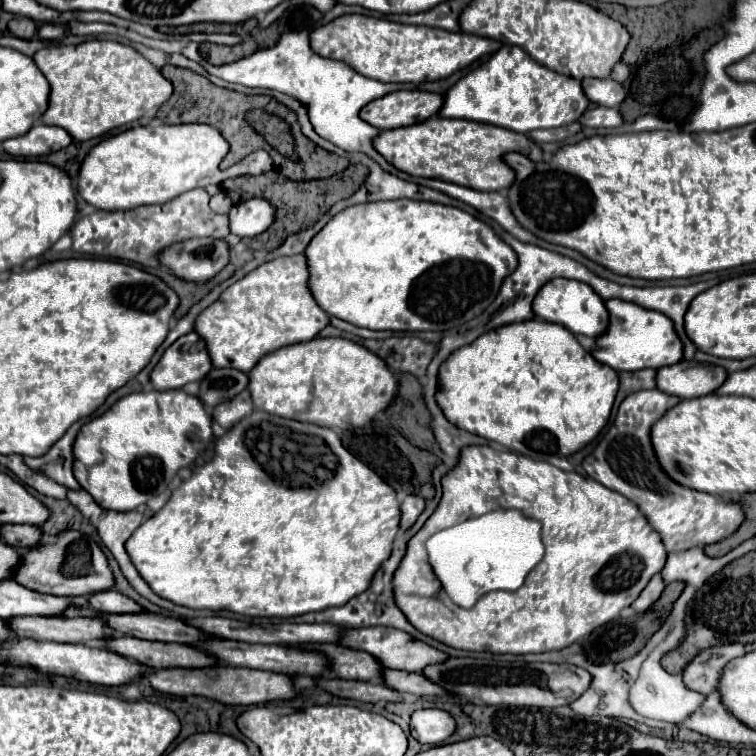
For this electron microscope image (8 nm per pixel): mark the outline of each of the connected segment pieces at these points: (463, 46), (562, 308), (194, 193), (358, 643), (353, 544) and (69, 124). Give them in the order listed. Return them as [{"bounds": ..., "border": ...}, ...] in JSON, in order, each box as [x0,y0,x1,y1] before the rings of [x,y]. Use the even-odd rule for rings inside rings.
[{"bounds":[310,14,502,84],"border":[[[346,14],[332,20],[326,26],[316,28],[310,34],[310,44],[316,54],[332,60],[342,60],[362,76],[398,84],[420,84],[428,80],[434,82],[448,78],[456,70],[470,66],[480,56],[492,54],[502,46],[496,40],[488,40],[466,32],[446,32],[428,26],[398,24],[362,14]]]},{"bounds":[532,278,610,338],"border":[[[566,278],[550,280],[536,294],[532,308],[538,318],[542,318],[546,322],[562,324],[564,328],[568,328],[574,334],[584,334],[584,336],[592,336],[592,338],[602,336],[610,324],[610,316],[604,306],[604,300],[598,298],[598,294],[594,290],[590,290],[590,286],[582,284],[580,280],[566,280]]]},{"bounds":[70,188,230,268],"border":[[[194,188],[170,202],[164,202],[162,206],[138,206],[138,210],[128,210],[128,212],[98,210],[90,216],[82,216],[76,220],[76,224],[70,230],[70,236],[74,240],[72,250],[80,254],[92,254],[92,256],[96,254],[106,258],[128,260],[140,266],[160,268],[158,254],[166,246],[172,246],[174,242],[184,242],[198,236],[226,238],[230,234],[228,214],[212,212],[208,206],[208,198],[210,196],[204,188]]]},{"bounds":[342,626,448,672],"border":[[[372,626],[372,628],[352,628],[344,634],[342,642],[348,648],[358,648],[364,650],[368,654],[372,654],[374,658],[380,658],[384,662],[386,668],[394,668],[394,670],[406,670],[406,672],[422,672],[422,666],[430,666],[434,662],[444,662],[448,654],[420,642],[414,640],[408,632],[396,630],[396,628],[386,628],[386,626]]]},{"bounds":[126,410,400,618],"border":[[[256,410],[254,414],[242,418],[234,428],[230,428],[222,438],[216,440],[216,456],[212,462],[194,470],[190,480],[184,480],[170,496],[168,504],[158,510],[152,518],[148,518],[126,542],[126,550],[142,574],[142,578],[150,584],[150,588],[176,604],[194,608],[194,610],[230,610],[242,616],[260,616],[260,618],[290,618],[302,616],[306,612],[320,612],[326,608],[336,608],[346,604],[350,598],[362,594],[370,588],[370,578],[374,578],[374,570],[382,566],[384,560],[392,554],[392,542],[396,538],[400,526],[400,502],[392,486],[388,486],[374,470],[354,458],[340,442],[334,430],[320,428],[314,424],[304,424],[296,420],[286,420],[280,416],[272,416],[268,412]]]},{"bounds":[34,40,174,142],"border":[[[88,40],[78,46],[48,46],[34,54],[34,62],[52,86],[50,106],[42,116],[42,122],[64,128],[76,142],[102,136],[112,128],[142,118],[148,110],[156,106],[160,108],[172,96],[174,90],[170,80],[166,80],[150,60],[146,60],[134,48],[114,40]]]}]

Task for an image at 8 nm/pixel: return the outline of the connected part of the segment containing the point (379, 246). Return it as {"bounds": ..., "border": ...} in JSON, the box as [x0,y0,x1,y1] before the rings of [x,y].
{"bounds":[306,200,518,330],"border":[[[388,200],[358,204],[336,214],[306,248],[310,290],[330,316],[370,330],[450,330],[476,318],[494,302],[504,278],[518,266],[514,250],[482,220],[444,204]]]}

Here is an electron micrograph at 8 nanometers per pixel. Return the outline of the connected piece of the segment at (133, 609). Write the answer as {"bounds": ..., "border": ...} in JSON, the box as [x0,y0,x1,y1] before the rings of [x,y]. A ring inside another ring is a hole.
{"bounds":[90,590,144,614],"border":[[[106,590],[90,596],[90,606],[102,614],[138,614],[144,612],[140,604],[136,604],[132,598],[116,592],[116,590]]]}

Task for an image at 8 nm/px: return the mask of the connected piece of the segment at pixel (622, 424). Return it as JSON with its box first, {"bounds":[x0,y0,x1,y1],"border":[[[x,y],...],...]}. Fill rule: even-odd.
{"bounds":[582,388,745,552],"border":[[[656,388],[630,394],[620,404],[614,424],[602,436],[596,450],[582,462],[582,468],[590,478],[636,502],[652,528],[662,536],[668,552],[684,552],[690,548],[706,548],[716,544],[722,538],[734,534],[745,519],[738,502],[716,494],[698,494],[698,490],[686,490],[684,486],[678,486],[674,480],[670,480],[662,466],[658,466],[658,458],[650,442],[650,428],[678,402],[680,400],[676,396],[664,394]]]}

